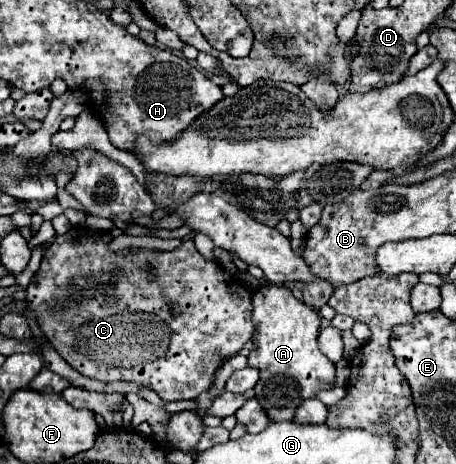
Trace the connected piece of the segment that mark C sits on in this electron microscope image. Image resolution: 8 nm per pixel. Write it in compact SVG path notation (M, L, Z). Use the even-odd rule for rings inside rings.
M73 227L73 231L65 233L65 235L57 235L55 241L51 243L51 247L45 251L43 259L41 259L41 267L39 271L33 275L31 283L29 283L29 303L25 303L25 309L23 313L31 313L35 315L43 335L51 341L51 345L55 347L55 351L73 367L77 369L81 375L85 377L91 377L91 379L99 379L99 381L131 381L131 383L139 383L143 387L149 387L153 389L165 403L169 401L179 401L179 399L195 399L199 397L201 393L209 391L215 383L215 373L217 369L233 355L237 355L243 345L253 337L253 321L251 321L251 311L253 311L253 305L251 305L251 297L253 297L253 291L247 289L239 279L235 279L231 273L227 273L219 263L211 263L211 261L205 261L203 255L195 249L193 241L187 239L183 241L177 249L173 251L155 251L155 249L127 247L119 251L111 251L109 245L111 245L113 237L109 237L107 233L91 233L91 231L85 231L81 227ZM153 271L153 279L149 279ZM77 277L91 277L95 279L97 283L93 287L87 287L87 289L79 289L77 291L77 299L73 299L69 293L69 287L71 287L71 281L75 281ZM111 289L113 293L107 295L105 291Z

